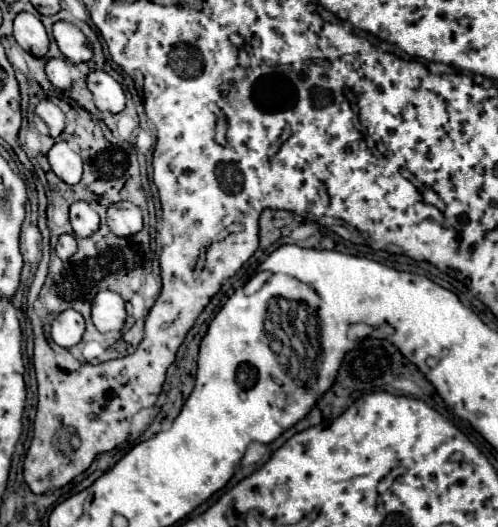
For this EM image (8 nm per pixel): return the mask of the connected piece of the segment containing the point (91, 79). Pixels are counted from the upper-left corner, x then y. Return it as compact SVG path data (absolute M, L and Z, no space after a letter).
M91 71L87 75L87 87L95 99L99 111L119 113L125 107L123 87L105 71Z

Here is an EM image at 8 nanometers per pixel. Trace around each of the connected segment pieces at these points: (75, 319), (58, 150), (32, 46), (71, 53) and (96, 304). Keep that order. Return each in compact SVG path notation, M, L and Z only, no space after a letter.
M67 309L59 313L51 323L51 339L61 347L73 347L81 341L81 335L85 331L85 321L81 313L75 309Z
M57 141L51 149L49 149L49 165L53 169L53 173L63 179L69 185L79 183L81 173L83 173L83 163L77 151L73 151L69 147L69 143L65 141Z
M19 13L13 21L13 37L31 55L43 57L49 49L49 37L39 17L31 13Z
M57 21L53 25L53 37L59 45L59 51L71 63L85 63L93 57L93 51L91 51L91 45L89 45L87 37L73 23Z
M113 291L99 293L93 299L91 317L93 317L95 327L101 333L119 331L123 327L123 321L125 321L125 303L123 303L121 295L117 295Z

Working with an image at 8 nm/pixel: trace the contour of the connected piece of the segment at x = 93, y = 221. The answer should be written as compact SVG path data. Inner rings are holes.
M75 201L69 209L69 215L77 237L89 237L99 227L99 215L85 201Z

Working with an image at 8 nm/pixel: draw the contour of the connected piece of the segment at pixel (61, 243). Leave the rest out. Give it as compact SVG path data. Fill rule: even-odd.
M61 235L59 241L57 241L57 247L55 247L57 255L65 261L69 259L75 251L77 251L77 243L75 243L75 237L73 235Z

